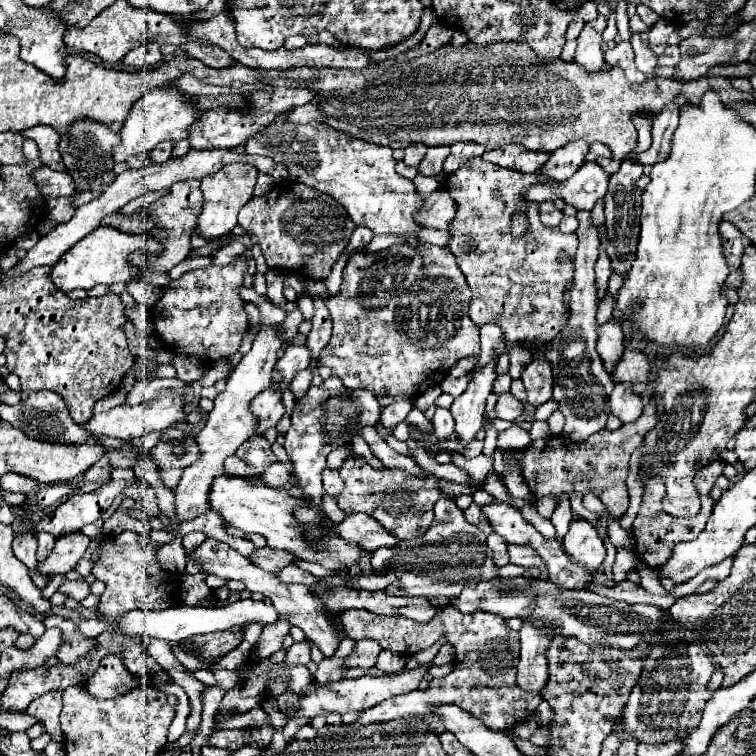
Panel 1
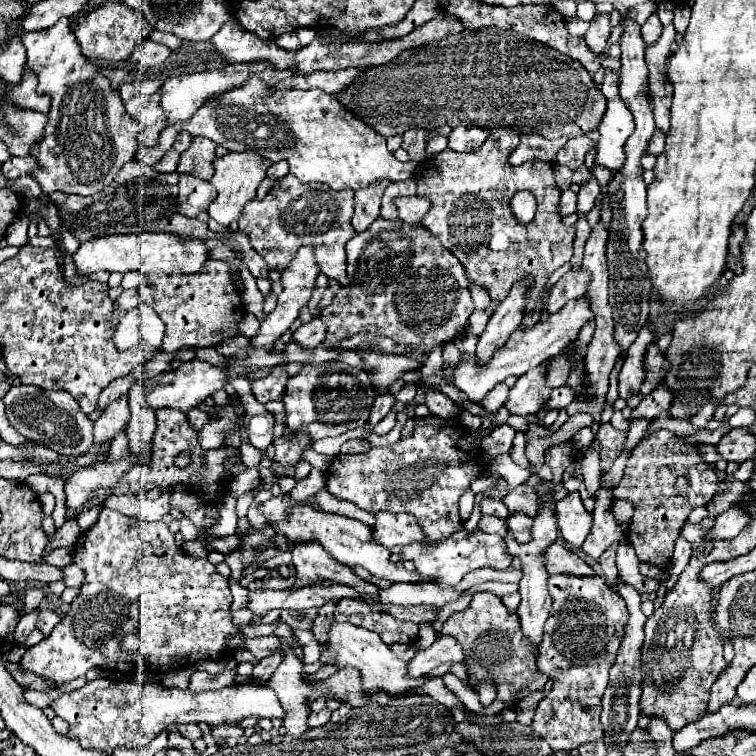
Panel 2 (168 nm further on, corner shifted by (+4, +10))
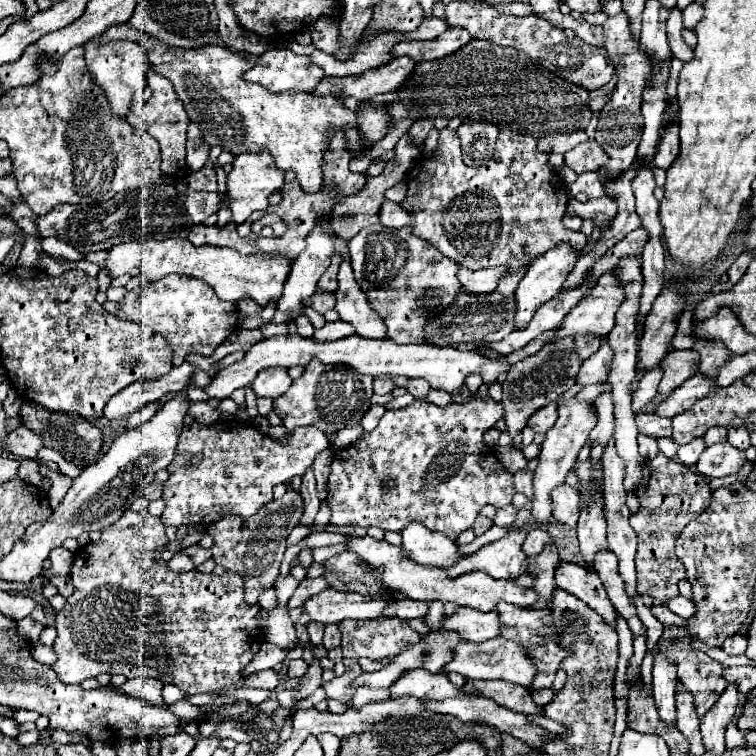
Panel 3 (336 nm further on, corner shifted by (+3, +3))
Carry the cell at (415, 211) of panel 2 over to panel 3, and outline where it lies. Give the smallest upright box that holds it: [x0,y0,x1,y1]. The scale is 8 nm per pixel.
[379,201,413,227]

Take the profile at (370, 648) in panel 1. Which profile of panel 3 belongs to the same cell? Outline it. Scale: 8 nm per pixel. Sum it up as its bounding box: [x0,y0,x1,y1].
[391,669,557,751]

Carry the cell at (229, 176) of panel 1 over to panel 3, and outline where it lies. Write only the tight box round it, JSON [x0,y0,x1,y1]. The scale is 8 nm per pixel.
[227,151,285,223]

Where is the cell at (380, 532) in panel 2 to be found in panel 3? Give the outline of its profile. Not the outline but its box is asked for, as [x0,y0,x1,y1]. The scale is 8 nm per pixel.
[403,523,463,567]

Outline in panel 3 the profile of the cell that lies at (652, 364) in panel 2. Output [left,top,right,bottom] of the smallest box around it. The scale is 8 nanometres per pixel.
[659,349,699,395]

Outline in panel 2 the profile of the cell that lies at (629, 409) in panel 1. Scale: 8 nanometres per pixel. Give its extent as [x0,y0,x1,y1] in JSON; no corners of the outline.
[618,328,654,400]

